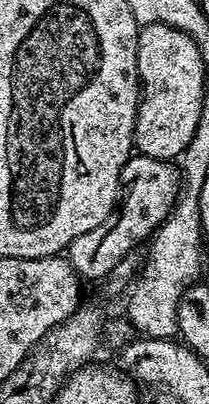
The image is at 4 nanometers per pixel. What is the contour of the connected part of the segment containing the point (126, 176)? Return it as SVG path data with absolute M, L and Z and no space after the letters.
M134 154L121 171L121 188L123 191L119 196L117 220L116 216L110 218L93 232L83 234L69 243L67 259L73 263L73 269L82 281L112 277L115 266L119 266L119 262L127 258L129 252L141 246L137 244L144 245L152 237L177 205L177 196L181 193L181 173L176 163Z

